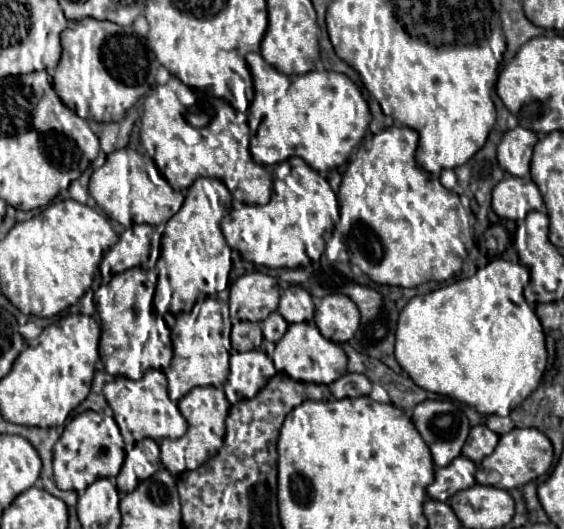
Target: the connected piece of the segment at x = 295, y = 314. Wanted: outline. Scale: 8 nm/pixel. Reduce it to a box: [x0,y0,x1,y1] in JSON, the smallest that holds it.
[279,288,305,324]

